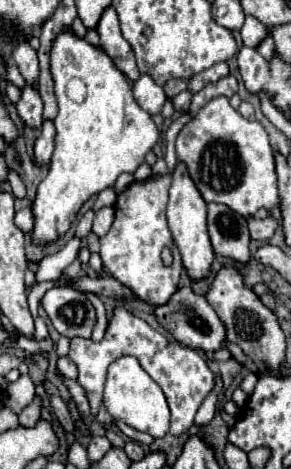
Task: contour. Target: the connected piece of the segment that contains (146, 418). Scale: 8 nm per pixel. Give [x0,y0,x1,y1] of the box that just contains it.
[103,356,169,438]

